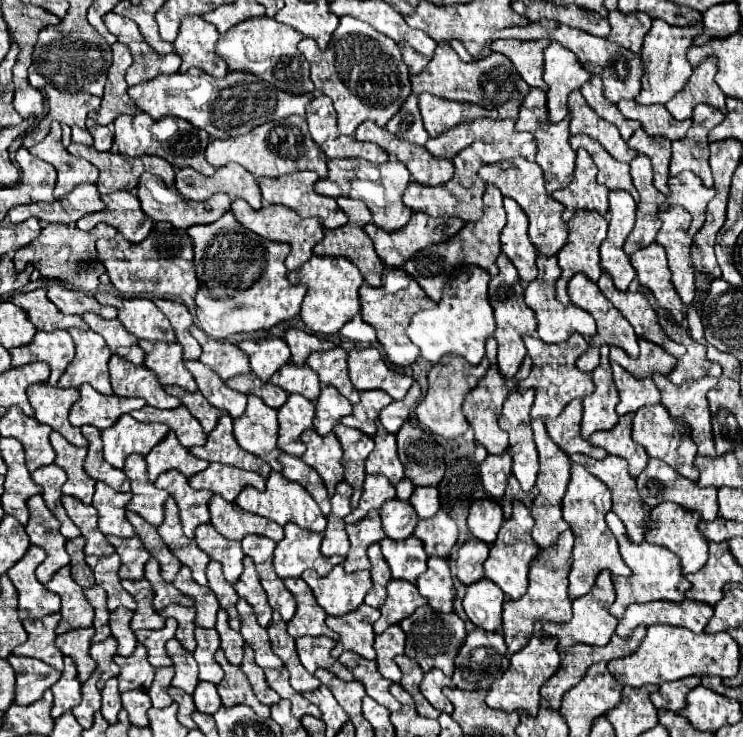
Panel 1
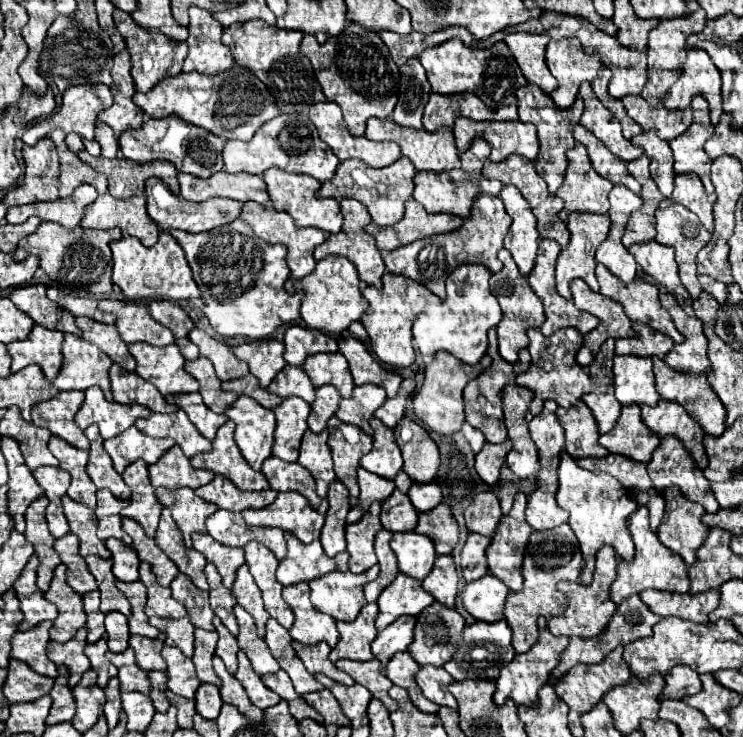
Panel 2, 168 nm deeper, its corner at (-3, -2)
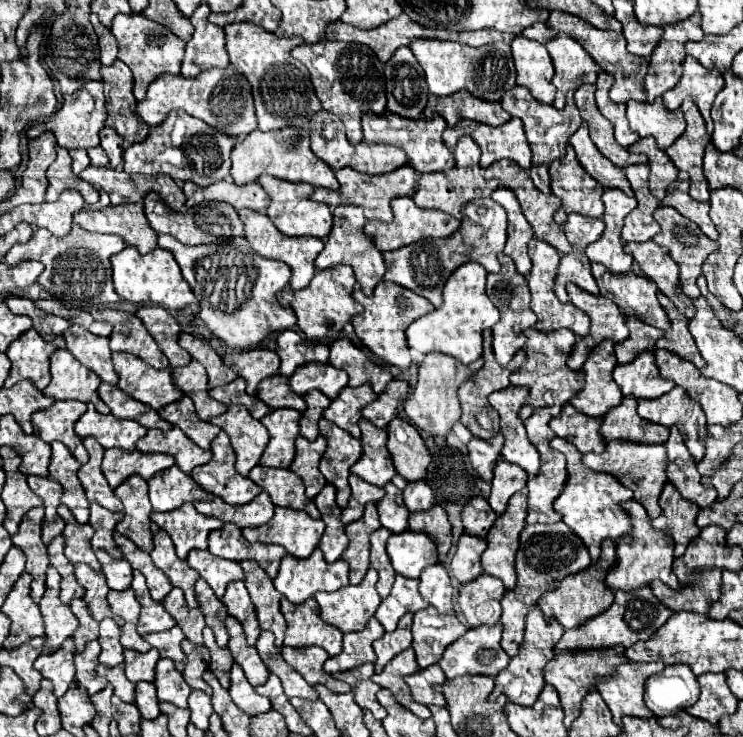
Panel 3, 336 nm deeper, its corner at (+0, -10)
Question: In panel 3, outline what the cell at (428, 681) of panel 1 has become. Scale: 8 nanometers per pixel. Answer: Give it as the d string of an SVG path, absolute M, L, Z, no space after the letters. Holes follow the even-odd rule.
M438 664L424 668L424 670L418 670L412 676L406 676L406 684L410 686L414 700L424 706L432 706L432 704L446 706L444 696L438 690L434 690L434 686L440 686L444 682L446 682L446 676Z

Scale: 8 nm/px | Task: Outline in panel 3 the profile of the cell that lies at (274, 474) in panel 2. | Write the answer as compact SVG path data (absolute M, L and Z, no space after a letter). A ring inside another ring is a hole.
M254 466L250 470L250 480L254 480L262 490L266 490L276 506L298 508L310 514L312 518L320 518L316 504L304 494L302 478L298 478L292 470Z

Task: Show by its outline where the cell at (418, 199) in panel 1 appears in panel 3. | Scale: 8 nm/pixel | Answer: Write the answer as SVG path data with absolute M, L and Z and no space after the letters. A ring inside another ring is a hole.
M464 136L458 140L458 146L453 151L455 157L456 168L450 172L432 172L432 174L422 174L418 180L418 188L416 194L412 196L412 200L416 202L418 208L424 210L440 210L446 212L458 220L464 218L462 208L466 206L466 202L476 198L476 188L478 184L484 184L482 178L482 168L480 168L480 154L478 154L478 144Z

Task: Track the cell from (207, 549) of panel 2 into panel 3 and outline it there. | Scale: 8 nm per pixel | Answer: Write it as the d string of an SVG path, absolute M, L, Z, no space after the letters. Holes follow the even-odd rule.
M192 550L186 560L188 560L188 566L198 570L200 576L212 586L212 590L218 598L224 596L228 582L244 578L240 562L222 560L214 554L210 554L208 550Z

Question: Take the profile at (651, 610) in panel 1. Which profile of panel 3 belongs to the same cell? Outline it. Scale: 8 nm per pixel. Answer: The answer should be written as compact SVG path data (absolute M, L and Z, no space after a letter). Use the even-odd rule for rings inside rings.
M704 568L698 574L700 574L698 580L692 580L688 588L681 587L678 591L668 590L666 584L656 580L650 586L652 594L672 612L688 610L688 612L708 614L710 606L718 600L722 572L720 568Z

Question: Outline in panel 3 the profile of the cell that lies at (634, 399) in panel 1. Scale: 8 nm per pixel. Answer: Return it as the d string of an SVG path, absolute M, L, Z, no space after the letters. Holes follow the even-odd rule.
M652 350L638 354L630 364L618 364L614 368L614 382L620 386L622 396L632 396L636 400L658 398L674 388L672 382L660 378Z

